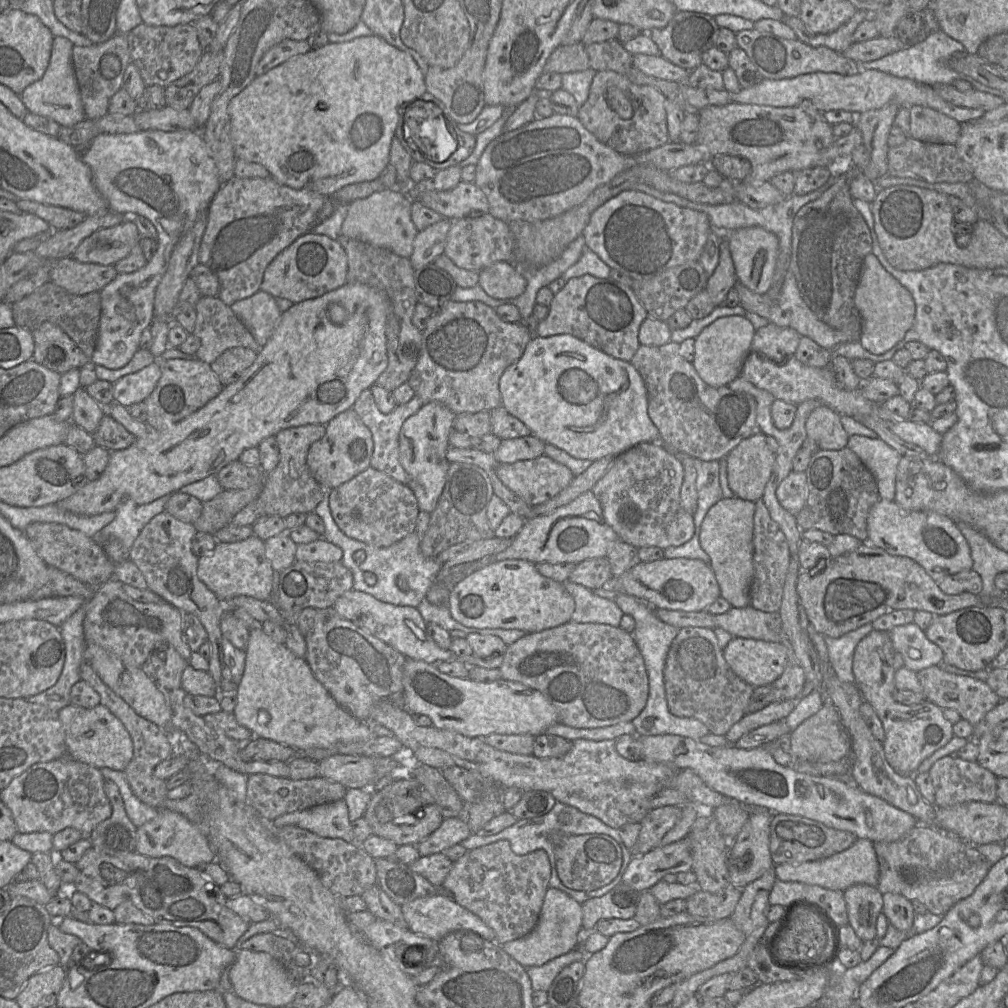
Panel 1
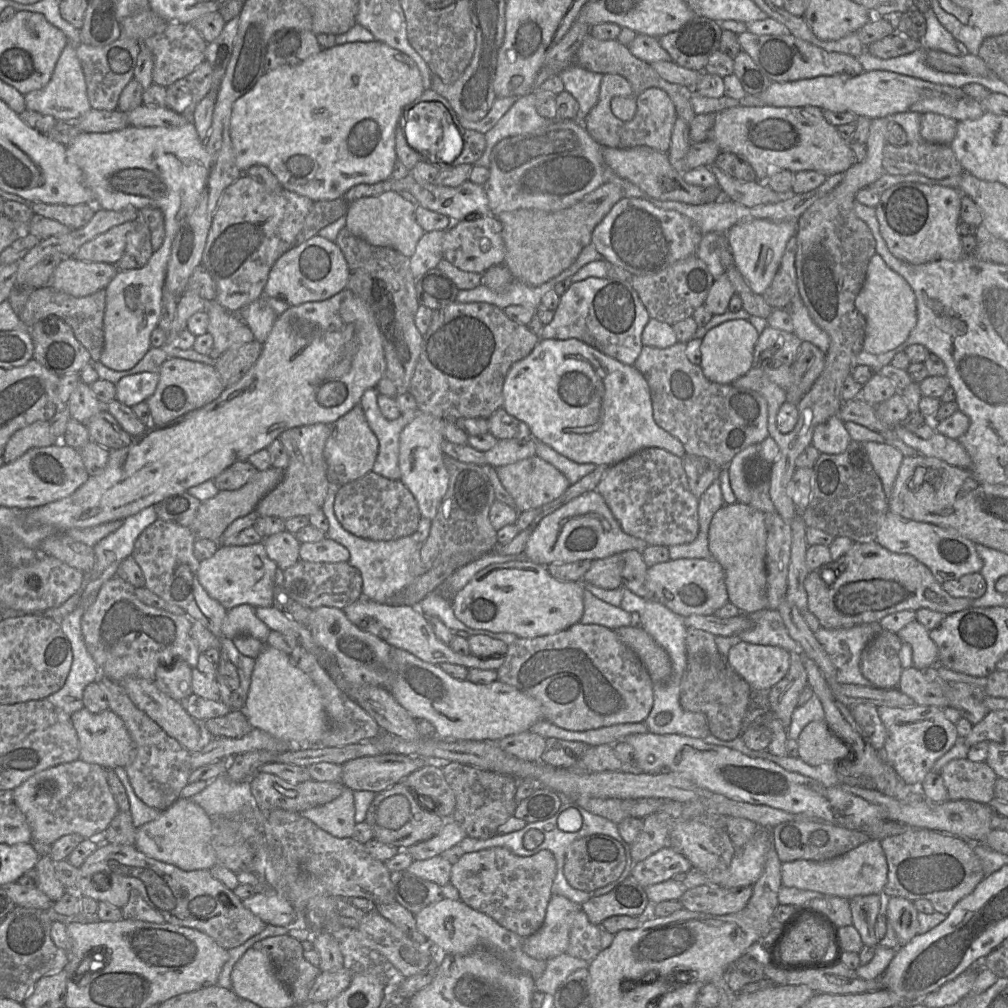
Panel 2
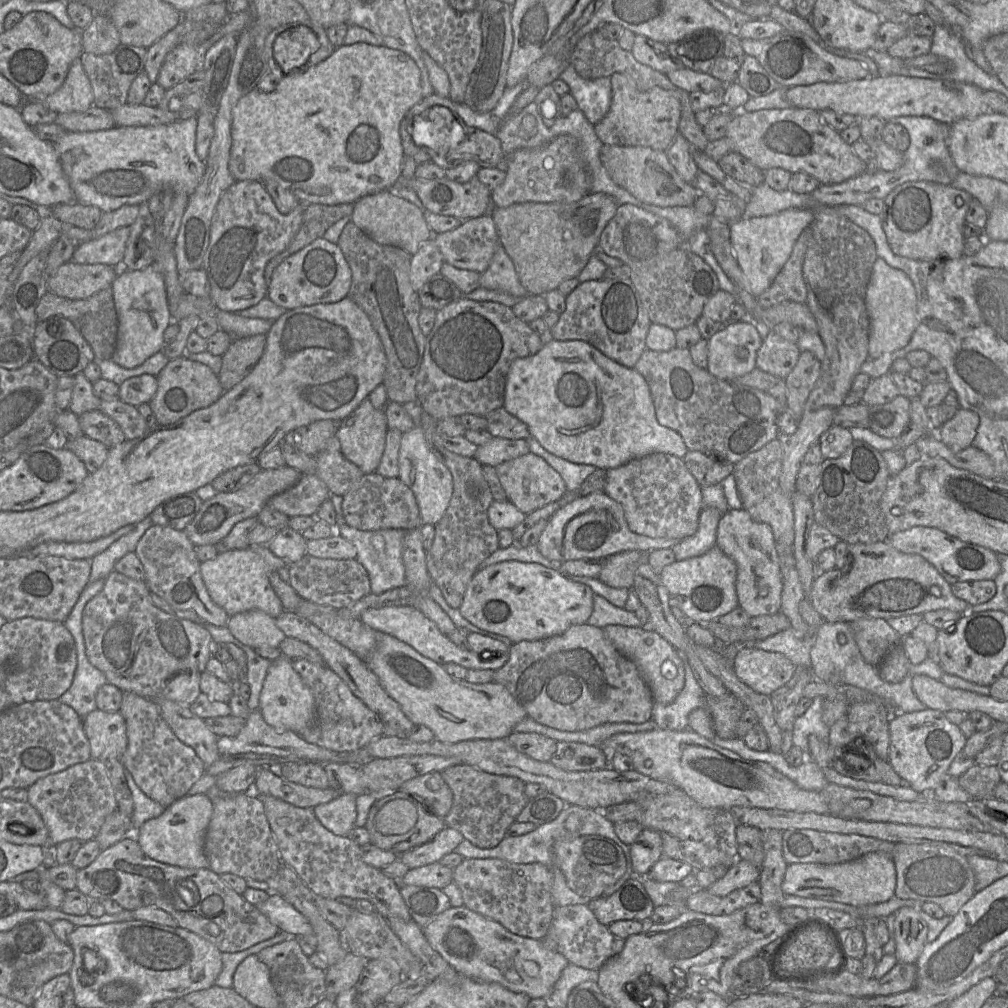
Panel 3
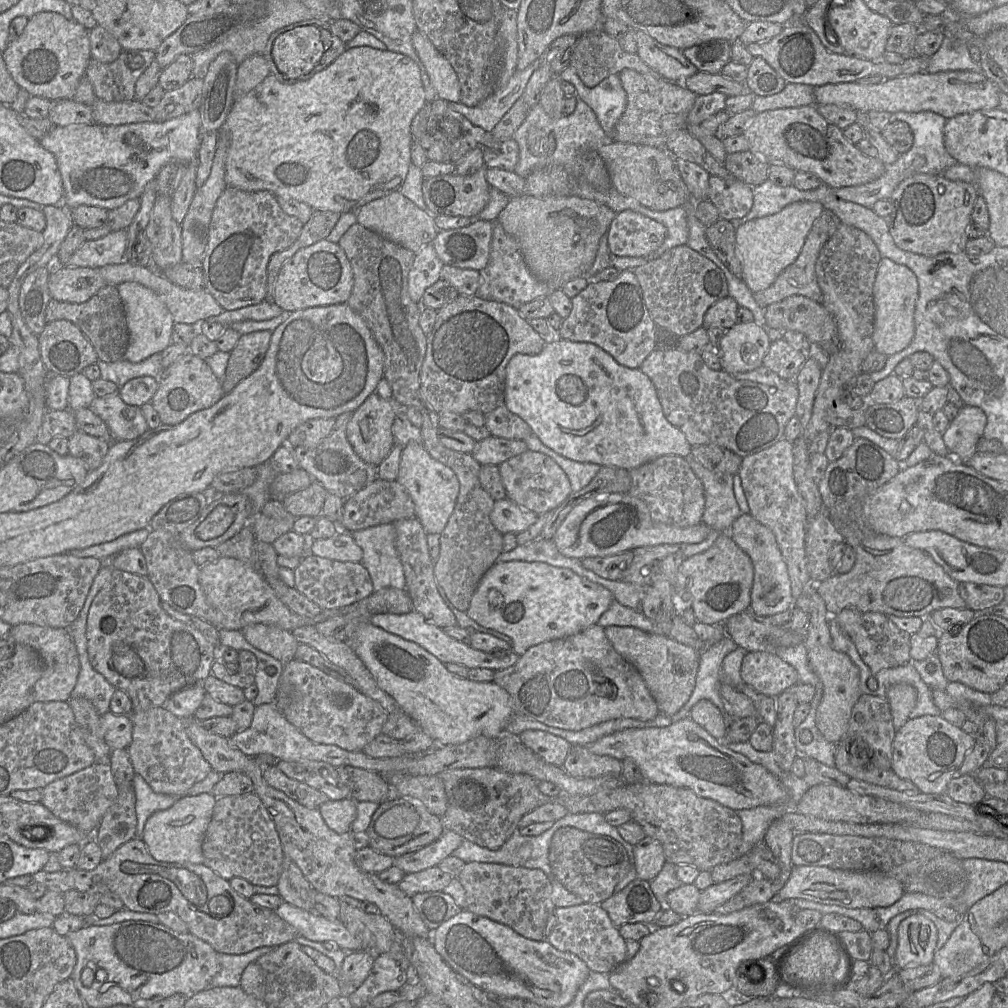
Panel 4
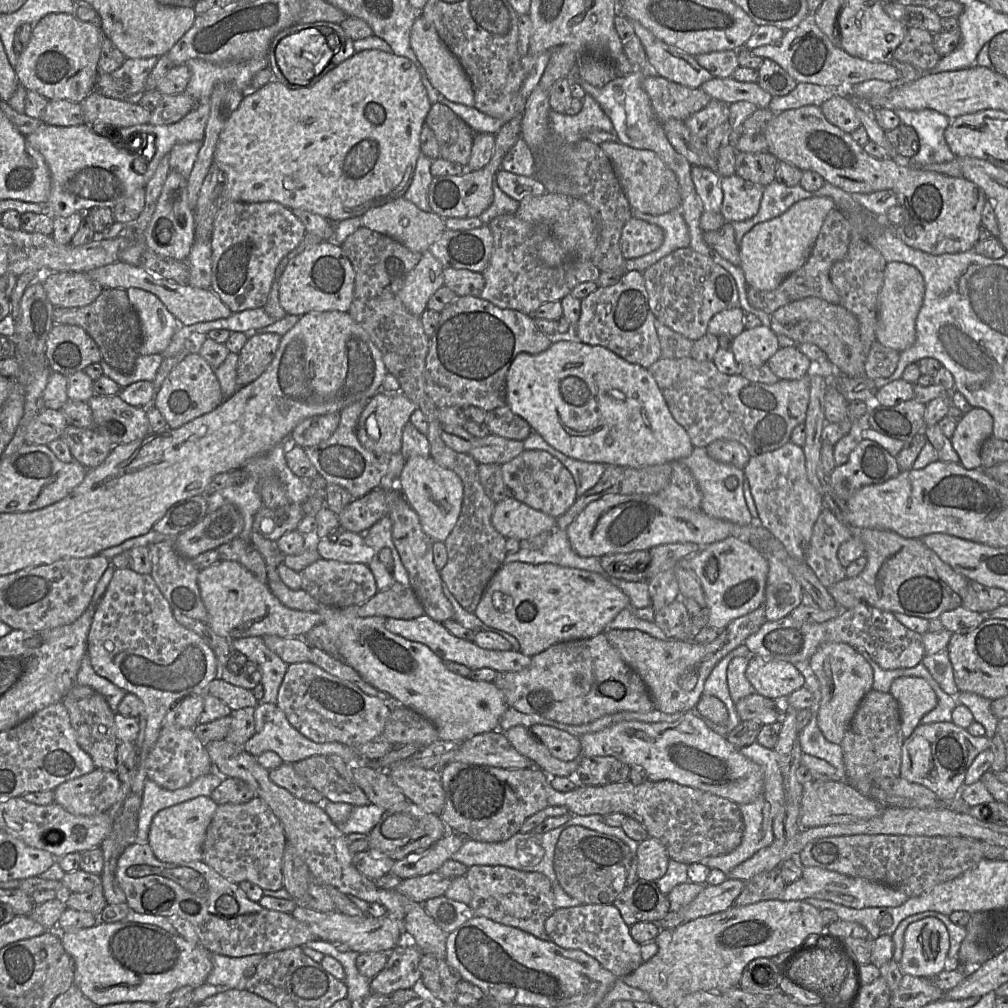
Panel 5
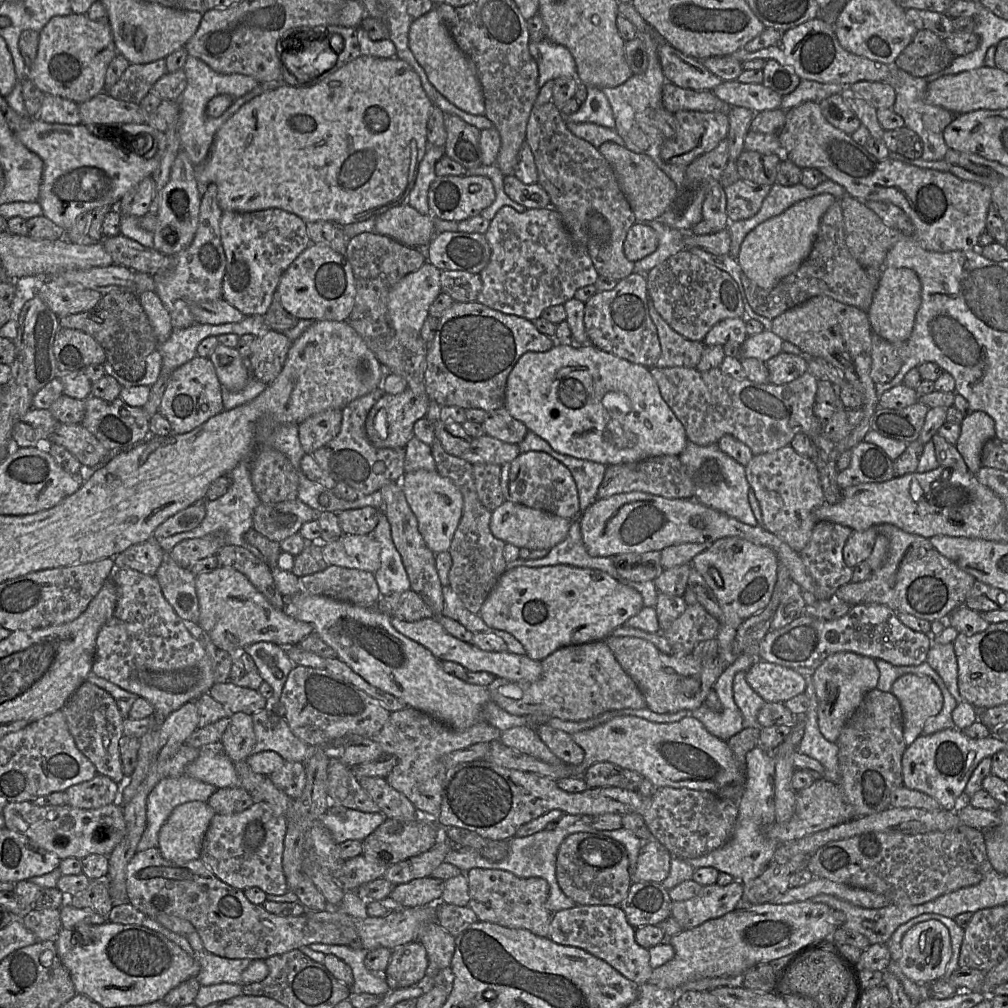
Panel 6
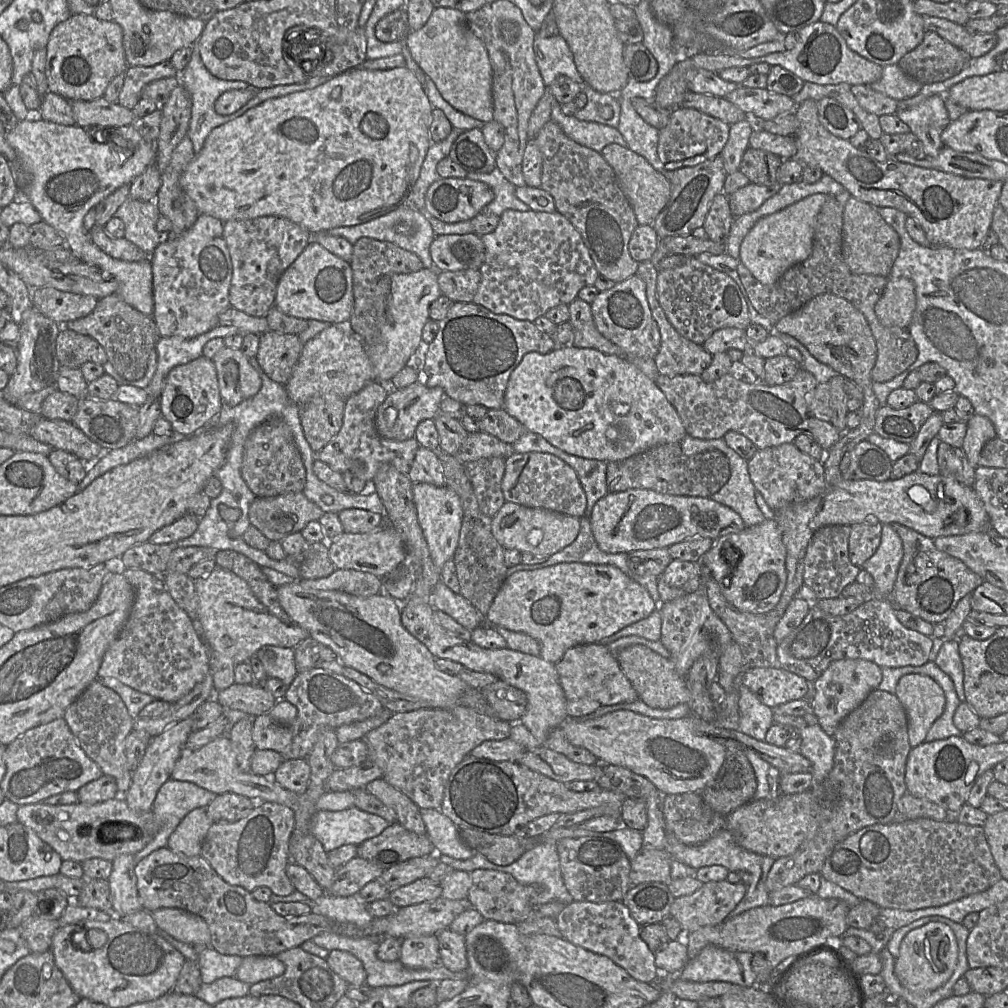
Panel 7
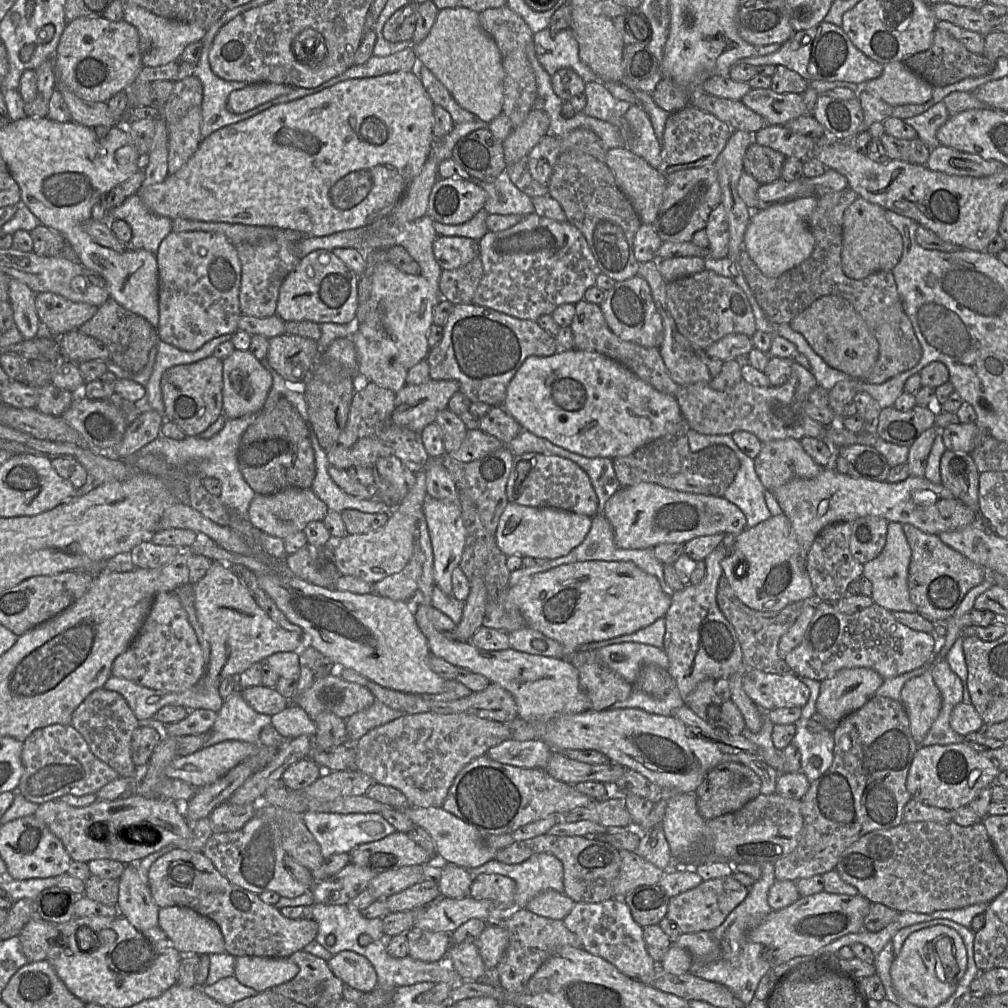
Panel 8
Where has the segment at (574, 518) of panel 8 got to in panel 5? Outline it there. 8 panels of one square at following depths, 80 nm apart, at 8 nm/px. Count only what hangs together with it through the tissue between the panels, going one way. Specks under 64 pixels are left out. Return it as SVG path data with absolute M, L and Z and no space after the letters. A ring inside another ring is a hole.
M508 497L496 503L492 515L495 529L505 538L518 541L551 531L556 522L557 518Z

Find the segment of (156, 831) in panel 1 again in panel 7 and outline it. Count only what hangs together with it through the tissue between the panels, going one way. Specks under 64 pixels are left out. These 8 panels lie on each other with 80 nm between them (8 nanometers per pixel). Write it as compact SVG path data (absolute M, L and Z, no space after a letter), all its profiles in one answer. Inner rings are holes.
M206 808L191 810L169 836L167 848L188 857L200 855L202 843L212 823Z

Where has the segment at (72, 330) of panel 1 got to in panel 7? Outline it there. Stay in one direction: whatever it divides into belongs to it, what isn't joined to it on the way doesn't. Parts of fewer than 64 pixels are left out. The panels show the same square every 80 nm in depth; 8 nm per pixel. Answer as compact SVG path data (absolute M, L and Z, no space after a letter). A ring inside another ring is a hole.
M117 293L98 300L95 309L87 316L65 323L62 327L89 335L105 349L115 371L127 381L136 381L144 377L148 358L161 337L152 316L145 315L126 303Z

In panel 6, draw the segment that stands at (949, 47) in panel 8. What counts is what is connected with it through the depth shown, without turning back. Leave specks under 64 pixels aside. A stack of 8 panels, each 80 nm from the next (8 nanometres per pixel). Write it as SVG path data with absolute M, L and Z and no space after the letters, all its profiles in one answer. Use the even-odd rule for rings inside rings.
M922 29L899 54L895 66L913 76L927 77L945 69L955 57L943 39Z

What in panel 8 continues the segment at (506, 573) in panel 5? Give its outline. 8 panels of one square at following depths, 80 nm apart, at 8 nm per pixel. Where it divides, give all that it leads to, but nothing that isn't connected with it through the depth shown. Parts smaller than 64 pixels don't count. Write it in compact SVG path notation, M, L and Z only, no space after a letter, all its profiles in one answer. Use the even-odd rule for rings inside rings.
M586 561L561 565L525 577L507 589L507 599L519 608L526 625L562 644L564 658L571 657L585 644L631 634L663 618L671 604L671 597L662 590L655 576L633 562L624 561Z

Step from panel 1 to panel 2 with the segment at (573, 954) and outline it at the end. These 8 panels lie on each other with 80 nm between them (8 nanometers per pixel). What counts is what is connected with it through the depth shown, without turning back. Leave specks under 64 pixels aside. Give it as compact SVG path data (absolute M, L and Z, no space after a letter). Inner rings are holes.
M559 955L547 961L542 975L534 980L536 991L552 996L559 985L574 971L580 968L588 968L589 963L568 955Z

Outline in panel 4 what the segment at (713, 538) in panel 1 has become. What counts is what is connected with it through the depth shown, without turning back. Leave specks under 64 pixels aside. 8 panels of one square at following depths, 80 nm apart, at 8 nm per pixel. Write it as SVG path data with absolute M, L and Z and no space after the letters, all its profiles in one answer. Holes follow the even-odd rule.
M742 513L732 523L727 533L751 558L753 564L754 579L749 610L756 615L767 617L793 608L795 599L791 593L791 582L787 566L773 532L755 520L750 514Z

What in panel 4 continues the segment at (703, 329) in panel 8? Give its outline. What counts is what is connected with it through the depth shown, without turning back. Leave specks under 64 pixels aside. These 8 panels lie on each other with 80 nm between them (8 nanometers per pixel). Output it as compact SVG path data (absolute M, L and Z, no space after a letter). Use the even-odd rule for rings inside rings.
M687 244L673 247L661 256L636 267L646 307L658 328L677 337L703 326L706 311L718 300L729 296L723 271Z

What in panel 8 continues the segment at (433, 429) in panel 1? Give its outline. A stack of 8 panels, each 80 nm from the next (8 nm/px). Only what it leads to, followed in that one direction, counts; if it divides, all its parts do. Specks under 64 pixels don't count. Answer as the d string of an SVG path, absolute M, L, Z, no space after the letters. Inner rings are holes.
M427 494L423 504L423 513L433 549L434 583L446 595L453 595L452 572L460 565L466 543L466 529L460 503L443 502Z

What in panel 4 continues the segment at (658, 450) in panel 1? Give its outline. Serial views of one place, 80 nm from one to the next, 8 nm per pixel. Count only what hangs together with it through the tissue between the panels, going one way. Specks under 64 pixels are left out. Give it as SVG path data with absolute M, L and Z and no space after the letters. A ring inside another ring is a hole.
M663 455L629 471L631 487L628 494L643 500L654 521L679 527L702 522L705 505L704 489L684 457Z

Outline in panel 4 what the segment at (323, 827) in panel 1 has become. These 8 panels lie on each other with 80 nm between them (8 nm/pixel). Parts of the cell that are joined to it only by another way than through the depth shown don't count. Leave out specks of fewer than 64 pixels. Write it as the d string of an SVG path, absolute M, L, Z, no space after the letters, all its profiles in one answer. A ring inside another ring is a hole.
M352 797L327 800L318 807L327 826L338 834L347 834L357 817L357 801Z

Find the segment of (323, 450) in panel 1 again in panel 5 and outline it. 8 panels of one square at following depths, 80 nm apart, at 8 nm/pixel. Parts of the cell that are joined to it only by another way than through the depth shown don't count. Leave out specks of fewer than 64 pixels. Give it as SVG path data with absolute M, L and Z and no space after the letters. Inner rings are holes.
M378 391L367 401L361 413L356 431L358 440L365 449L376 455L399 453L402 446L403 428L417 408L418 406L401 392L386 394Z

